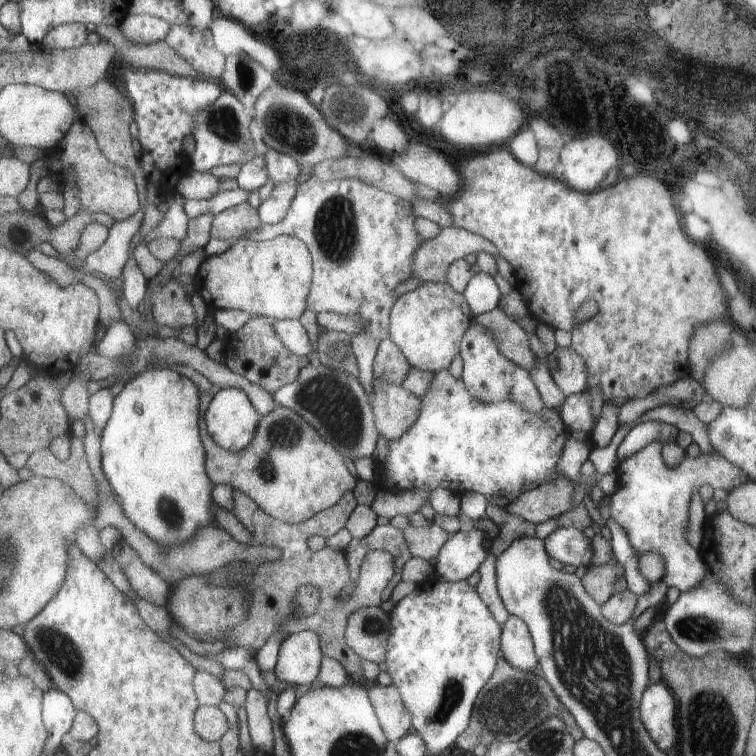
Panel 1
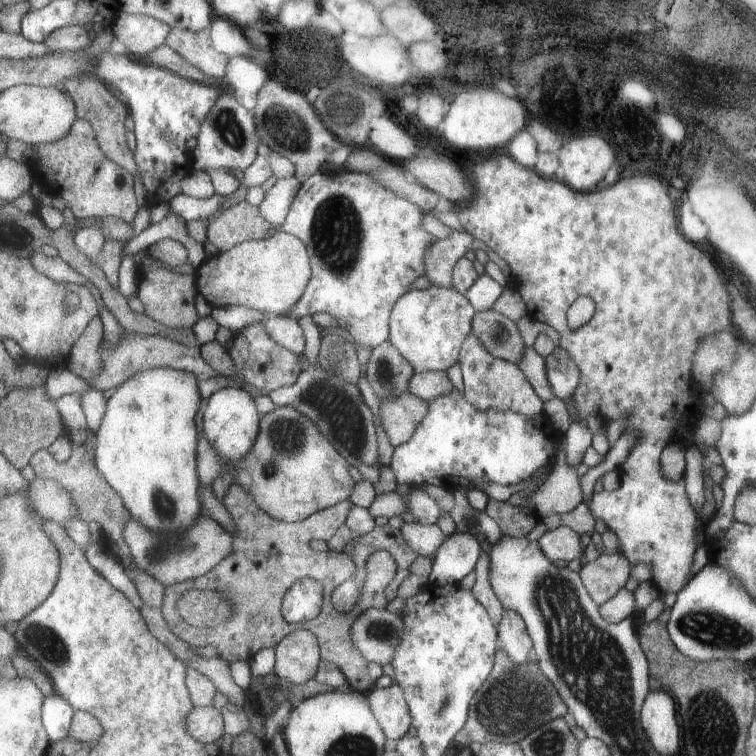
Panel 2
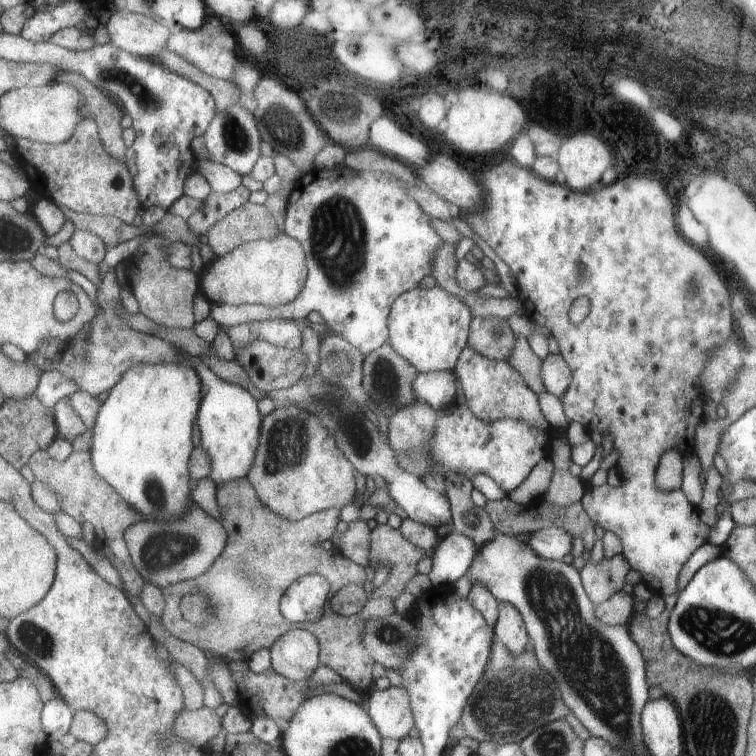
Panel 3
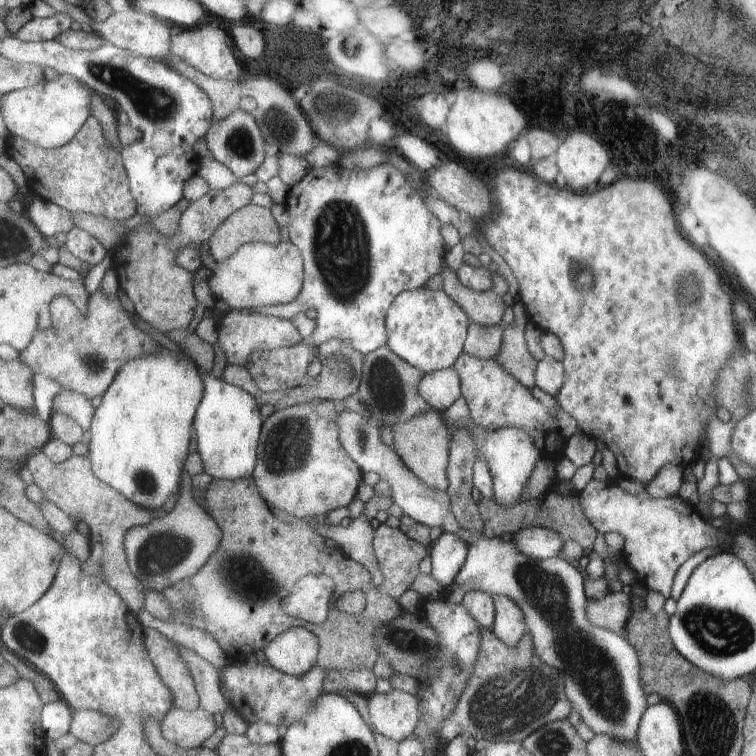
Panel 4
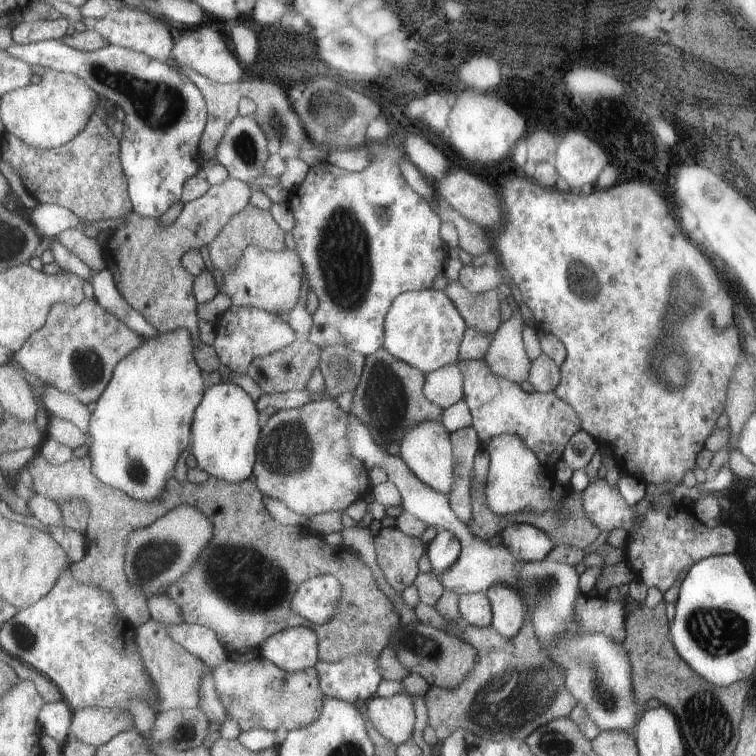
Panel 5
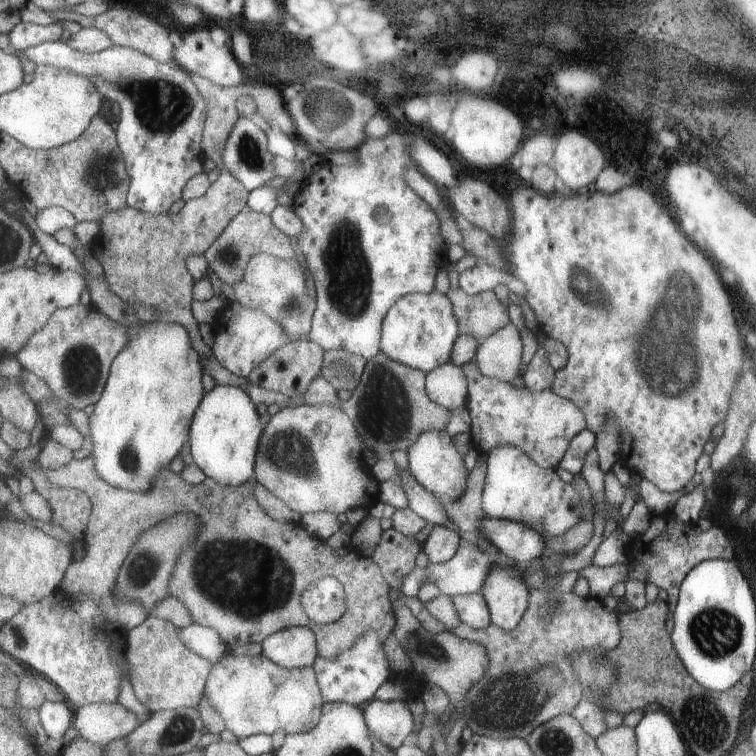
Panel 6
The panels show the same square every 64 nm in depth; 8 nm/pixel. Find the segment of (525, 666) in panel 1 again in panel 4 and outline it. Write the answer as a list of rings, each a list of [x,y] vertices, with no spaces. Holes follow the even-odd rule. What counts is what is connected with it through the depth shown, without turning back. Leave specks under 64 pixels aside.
[[[495,596],[495,604],[497,604],[497,622],[493,628],[495,634],[499,634],[499,638],[509,646],[517,646],[521,638],[529,632],[527,614],[523,606],[519,606],[519,602],[515,602],[515,598],[509,596]]]

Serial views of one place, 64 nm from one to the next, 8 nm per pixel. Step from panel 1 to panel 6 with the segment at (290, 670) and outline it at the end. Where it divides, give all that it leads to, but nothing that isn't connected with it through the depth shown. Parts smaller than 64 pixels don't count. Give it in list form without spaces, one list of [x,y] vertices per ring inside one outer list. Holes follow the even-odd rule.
[[[311,628],[281,630],[269,636],[263,646],[263,654],[287,670],[313,668],[319,658],[319,638]]]

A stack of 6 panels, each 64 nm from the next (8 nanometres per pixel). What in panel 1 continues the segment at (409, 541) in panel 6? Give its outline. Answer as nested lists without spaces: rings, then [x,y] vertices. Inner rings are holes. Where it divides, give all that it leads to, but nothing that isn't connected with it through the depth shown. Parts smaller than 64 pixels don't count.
[[[389,524],[389,526],[377,526],[369,536],[365,538],[355,538],[349,548],[345,550],[349,562],[351,562],[351,572],[353,572],[353,580],[359,580],[359,574],[361,574],[361,566],[363,566],[363,560],[365,556],[369,554],[369,550],[387,550],[395,556],[395,562],[397,562],[397,574],[395,578],[391,580],[391,584],[387,586],[385,594],[383,594],[383,600],[385,602],[391,602],[391,594],[395,590],[395,586],[405,580],[405,568],[409,564],[409,560],[415,558],[415,554],[411,552],[409,548],[409,542],[407,542],[407,536],[401,528]]]

